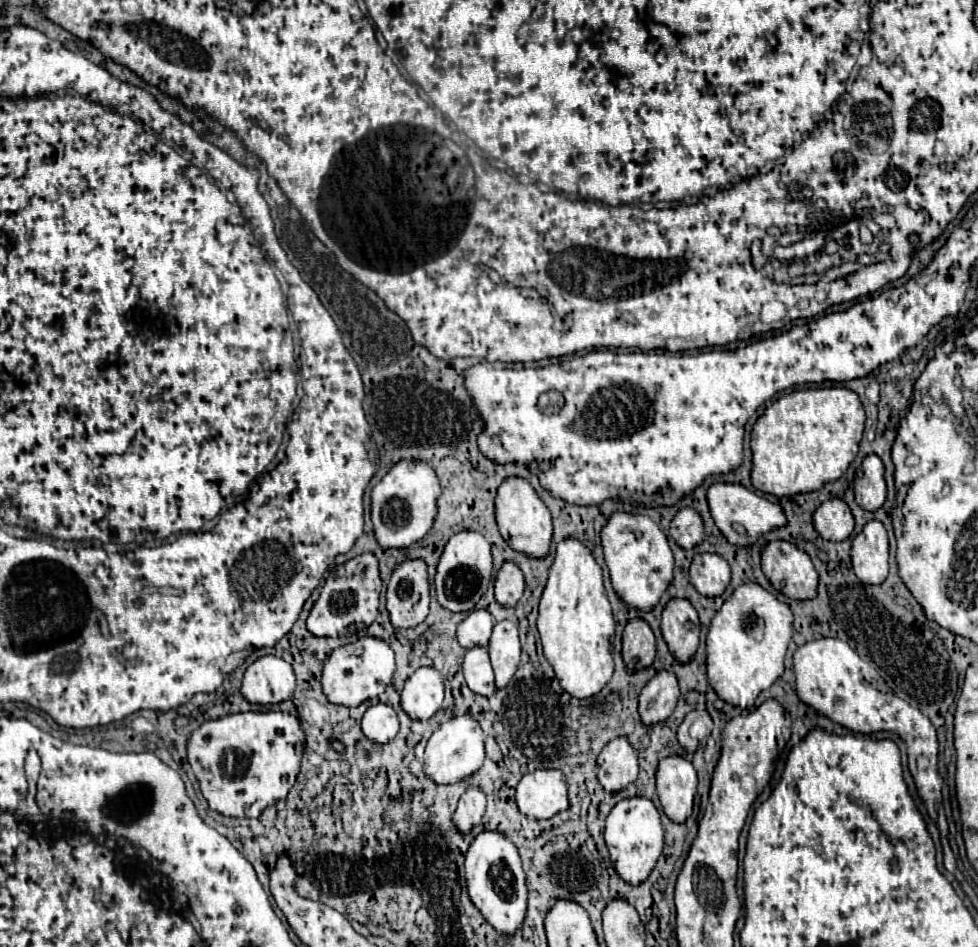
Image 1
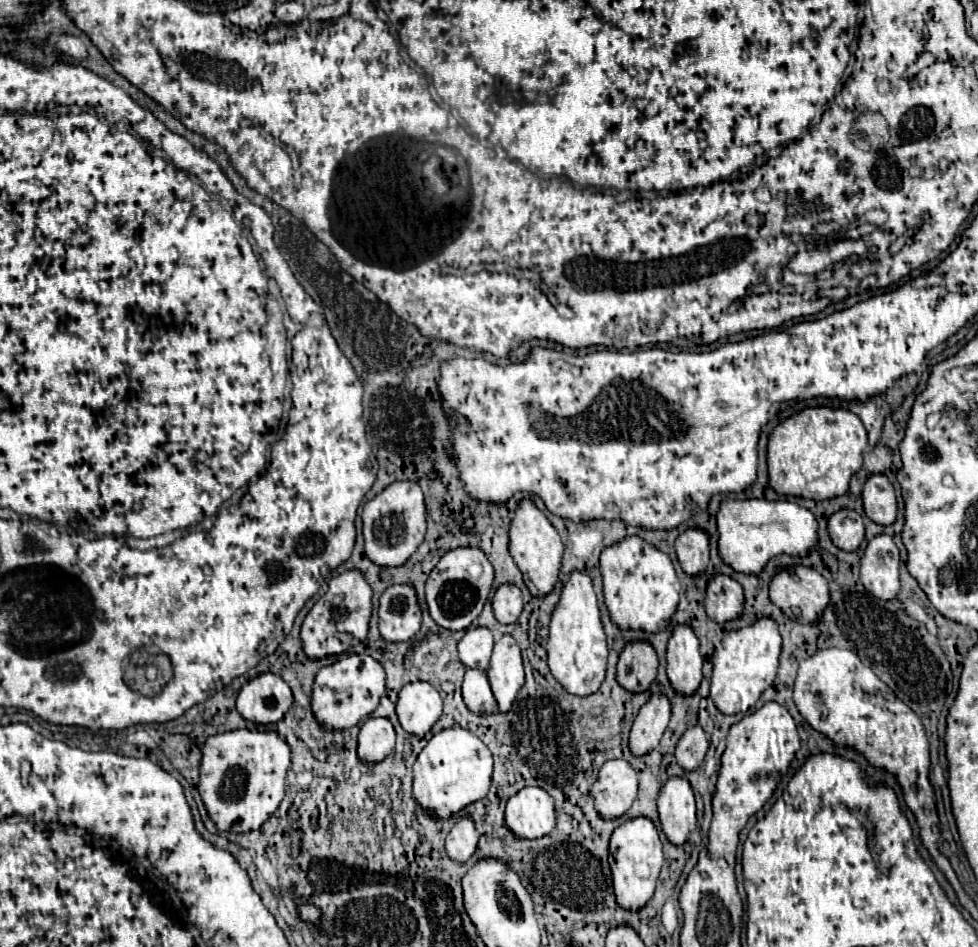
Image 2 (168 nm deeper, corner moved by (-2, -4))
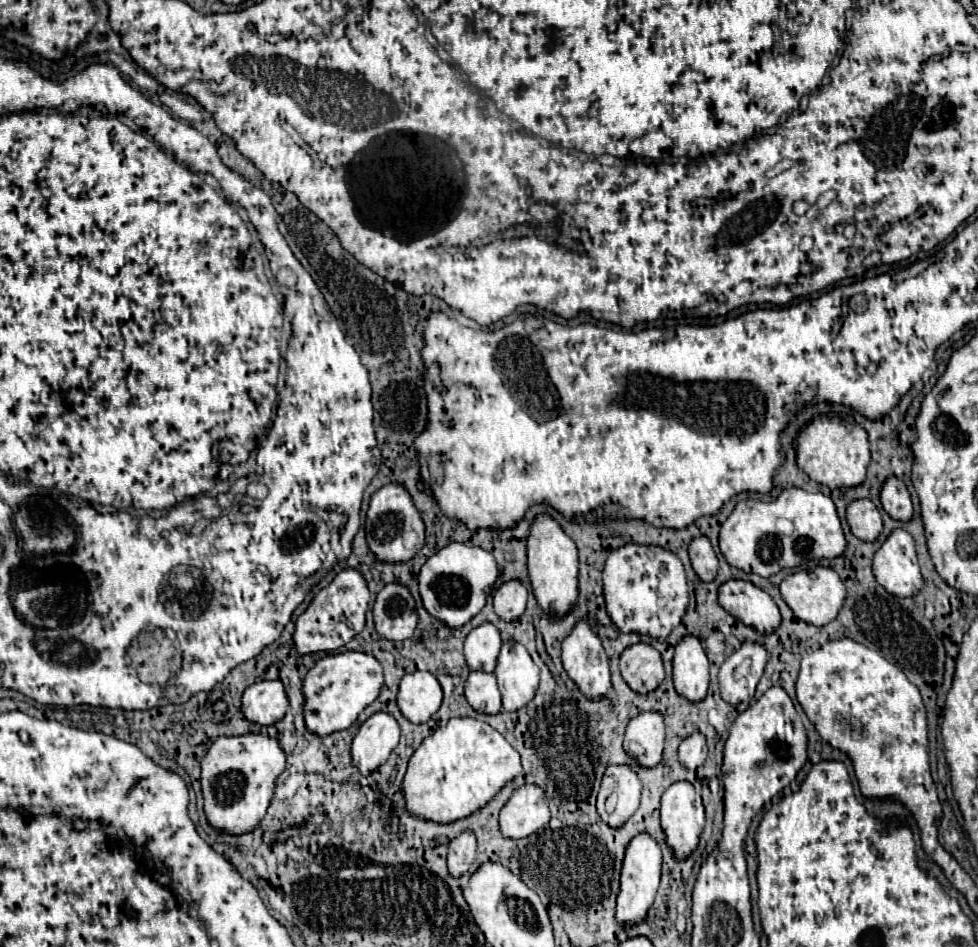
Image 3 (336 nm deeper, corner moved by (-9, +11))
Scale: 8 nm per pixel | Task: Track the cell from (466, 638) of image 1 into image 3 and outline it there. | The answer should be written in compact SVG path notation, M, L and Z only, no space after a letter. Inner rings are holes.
M493 624L477 626L465 640L465 660L471 670L493 672L501 648L501 634Z

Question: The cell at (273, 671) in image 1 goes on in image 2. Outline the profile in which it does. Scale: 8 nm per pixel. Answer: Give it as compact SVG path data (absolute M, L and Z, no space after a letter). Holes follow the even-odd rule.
M260 673L238 693L240 715L254 723L276 723L290 709L294 697L288 683L276 673Z

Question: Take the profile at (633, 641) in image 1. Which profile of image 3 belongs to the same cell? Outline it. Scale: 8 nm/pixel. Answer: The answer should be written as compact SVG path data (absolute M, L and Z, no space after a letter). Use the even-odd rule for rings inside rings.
M643 642L629 646L621 654L621 676L633 692L653 692L665 678L661 654Z

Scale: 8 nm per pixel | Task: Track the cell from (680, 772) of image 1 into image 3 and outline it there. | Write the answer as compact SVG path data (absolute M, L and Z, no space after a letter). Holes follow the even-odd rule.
M689 782L671 784L661 796L661 828L665 832L667 846L673 850L675 860L683 862L691 856L691 852L699 844L703 826L705 826L705 810L701 804L701 796L695 792L693 784L689 784Z

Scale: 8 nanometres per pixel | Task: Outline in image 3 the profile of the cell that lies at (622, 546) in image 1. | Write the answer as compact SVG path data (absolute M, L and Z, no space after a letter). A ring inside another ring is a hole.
M625 544L611 552L603 568L603 594L607 614L621 632L635 632L661 642L681 624L689 606L687 576L681 560L663 548L639 544Z

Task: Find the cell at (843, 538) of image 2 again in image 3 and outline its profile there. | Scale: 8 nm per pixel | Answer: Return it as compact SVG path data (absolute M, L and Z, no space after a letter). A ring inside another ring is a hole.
M855 500L847 508L847 522L851 526L851 532L867 542L873 542L879 538L883 530L883 520L877 510L877 506L871 500Z

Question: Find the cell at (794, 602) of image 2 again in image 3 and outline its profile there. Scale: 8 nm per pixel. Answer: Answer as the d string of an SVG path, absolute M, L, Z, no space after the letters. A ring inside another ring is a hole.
M817 566L813 570L799 570L799 572L791 574L789 578L785 578L781 582L781 596L799 620L813 624L813 626L825 626L837 618L837 614L845 602L847 590L833 568Z

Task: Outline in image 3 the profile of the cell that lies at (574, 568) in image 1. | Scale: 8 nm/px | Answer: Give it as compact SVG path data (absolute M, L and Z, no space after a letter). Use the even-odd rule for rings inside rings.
M583 618L571 632L571 636L567 636L567 640L563 640L563 668L567 672L567 676L577 684L577 688L581 690L583 696L587 696L589 700L601 700L607 696L607 692L611 690L611 676L609 676L609 660L607 654L601 646L601 640L597 638L593 624Z

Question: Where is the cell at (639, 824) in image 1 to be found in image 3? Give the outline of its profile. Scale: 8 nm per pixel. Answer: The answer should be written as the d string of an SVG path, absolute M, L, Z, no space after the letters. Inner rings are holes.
M647 834L635 836L631 840L629 848L627 848L623 868L621 868L621 890L617 894L617 912L615 912L615 918L617 918L619 924L629 928L633 924L639 924L645 918L647 910L653 904L655 892L659 888L659 876L661 876L661 852L659 852L659 846Z

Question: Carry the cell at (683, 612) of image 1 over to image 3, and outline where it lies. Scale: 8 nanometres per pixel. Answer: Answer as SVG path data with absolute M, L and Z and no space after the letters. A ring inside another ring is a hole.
M685 636L673 658L673 684L679 696L689 702L699 702L709 690L709 660L697 636Z

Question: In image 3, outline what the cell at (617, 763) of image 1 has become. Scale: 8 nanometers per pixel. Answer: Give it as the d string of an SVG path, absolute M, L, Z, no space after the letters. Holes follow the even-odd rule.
M609 766L597 796L597 812L611 828L621 828L639 808L641 782L629 766Z

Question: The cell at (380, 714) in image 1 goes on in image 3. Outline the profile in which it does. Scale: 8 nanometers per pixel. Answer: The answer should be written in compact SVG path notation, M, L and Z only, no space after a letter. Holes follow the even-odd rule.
M377 712L367 718L351 742L353 766L363 776L369 776L387 762L391 750L399 744L399 734L401 728L391 714Z

